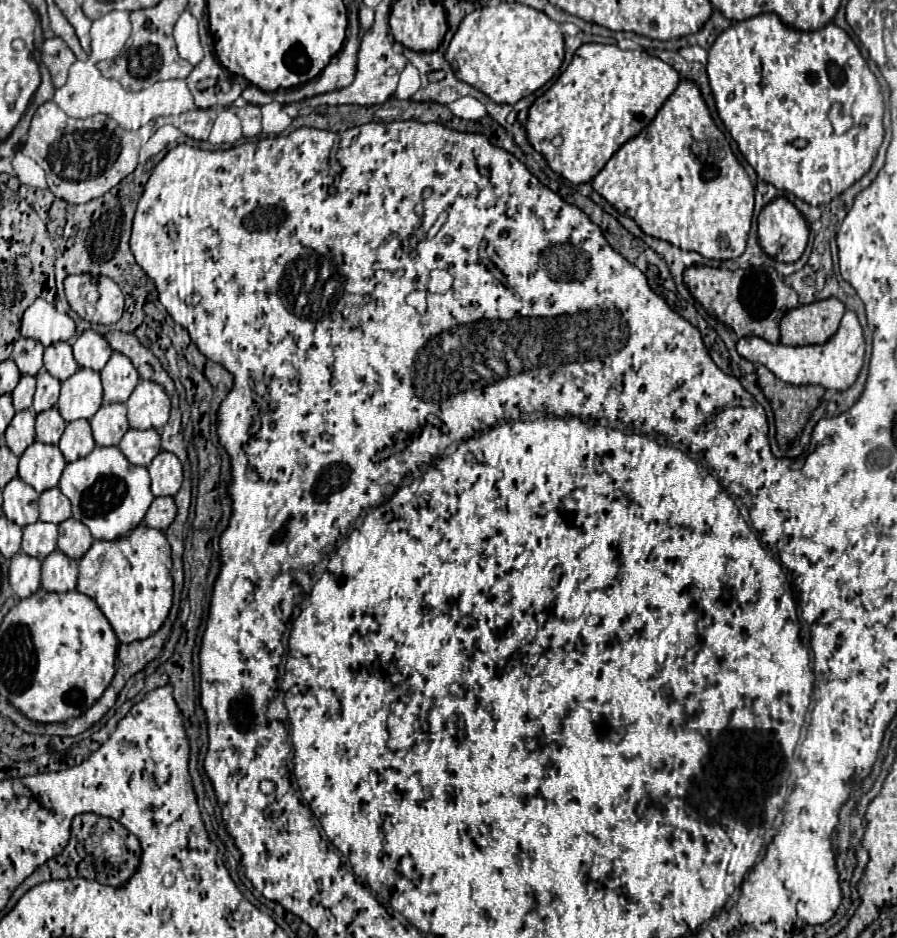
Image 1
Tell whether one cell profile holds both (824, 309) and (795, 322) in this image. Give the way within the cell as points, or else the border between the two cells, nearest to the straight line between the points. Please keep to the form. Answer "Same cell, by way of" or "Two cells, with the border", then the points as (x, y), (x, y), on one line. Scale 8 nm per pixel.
Same cell, by way of (807, 318)

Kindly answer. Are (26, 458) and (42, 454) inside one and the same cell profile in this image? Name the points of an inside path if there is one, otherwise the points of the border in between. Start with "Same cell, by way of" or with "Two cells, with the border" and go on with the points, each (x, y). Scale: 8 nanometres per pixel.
Same cell, by way of (34, 459)

